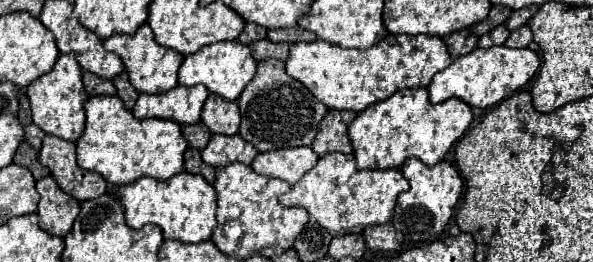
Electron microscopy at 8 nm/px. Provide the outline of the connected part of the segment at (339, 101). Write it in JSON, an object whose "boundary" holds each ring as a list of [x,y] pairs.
{"boundary":[[[386,34],[376,46],[368,50],[340,48],[324,40],[296,42],[290,46],[286,60],[286,72],[294,80],[302,82],[322,104],[336,110],[360,112],[366,106],[390,98],[396,90],[428,86],[432,76],[446,66],[452,58],[438,36]]]}

